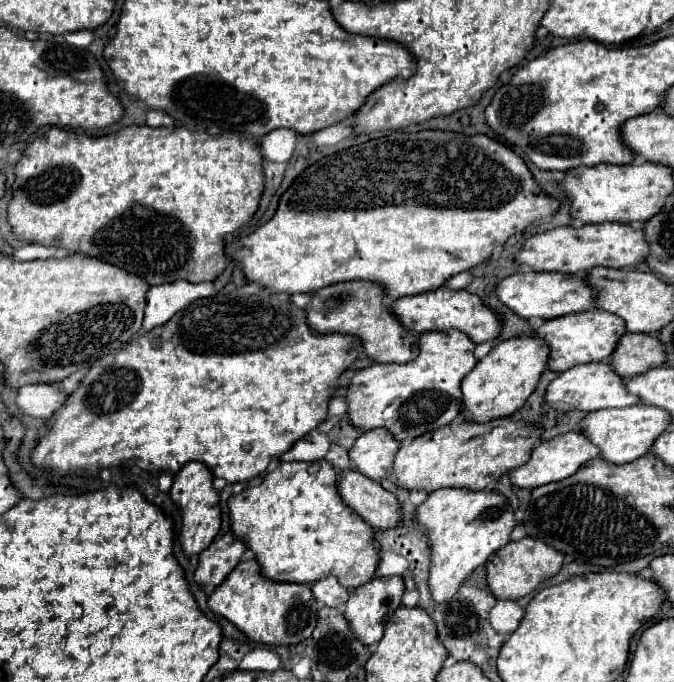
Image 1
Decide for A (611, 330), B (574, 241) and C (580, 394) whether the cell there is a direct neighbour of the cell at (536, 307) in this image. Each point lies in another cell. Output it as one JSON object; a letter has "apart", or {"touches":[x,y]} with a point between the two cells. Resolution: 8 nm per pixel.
{"A":{"touches":[569,313]},"B":{"touches":[551,271]},"C":"apart"}

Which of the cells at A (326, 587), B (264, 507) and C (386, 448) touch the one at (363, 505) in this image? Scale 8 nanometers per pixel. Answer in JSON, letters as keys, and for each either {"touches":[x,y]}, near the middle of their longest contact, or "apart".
{"A":"apart","B":{"touches":[349,507]},"C":{"touches":[367,477]}}

